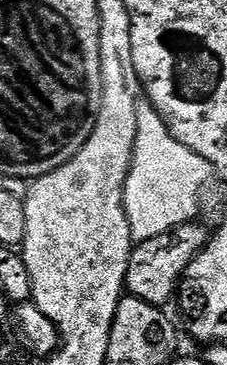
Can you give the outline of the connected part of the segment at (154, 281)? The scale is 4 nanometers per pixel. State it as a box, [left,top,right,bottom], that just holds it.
[125,227,211,309]

